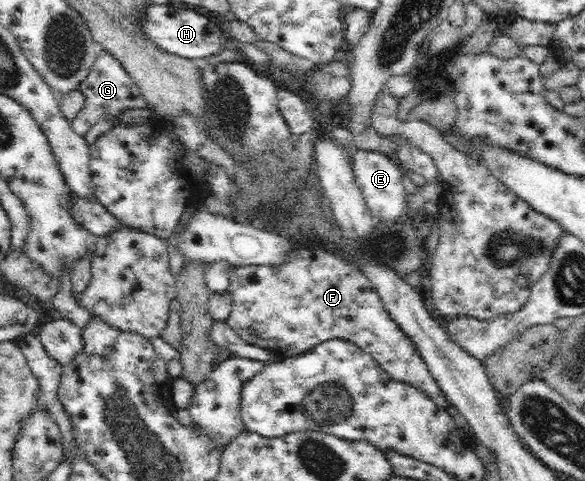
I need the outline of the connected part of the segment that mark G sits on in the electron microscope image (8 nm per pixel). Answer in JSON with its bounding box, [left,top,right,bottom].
[70,49,152,137]

